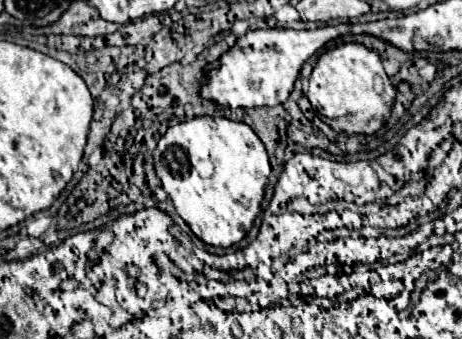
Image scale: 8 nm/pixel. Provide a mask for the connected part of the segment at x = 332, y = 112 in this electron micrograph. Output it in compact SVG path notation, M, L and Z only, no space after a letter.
M349 42L325 50L311 72L307 98L315 114L337 132L345 134L373 134L377 132L395 102L395 88L385 74L383 62L371 48Z

